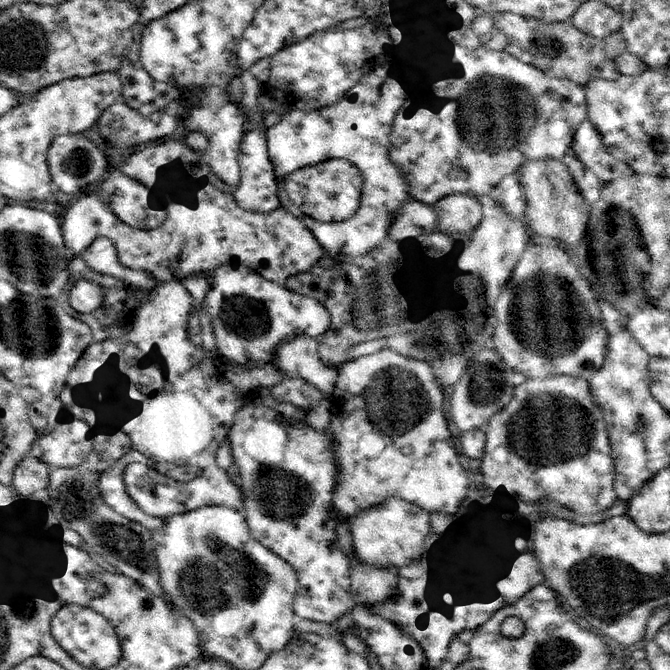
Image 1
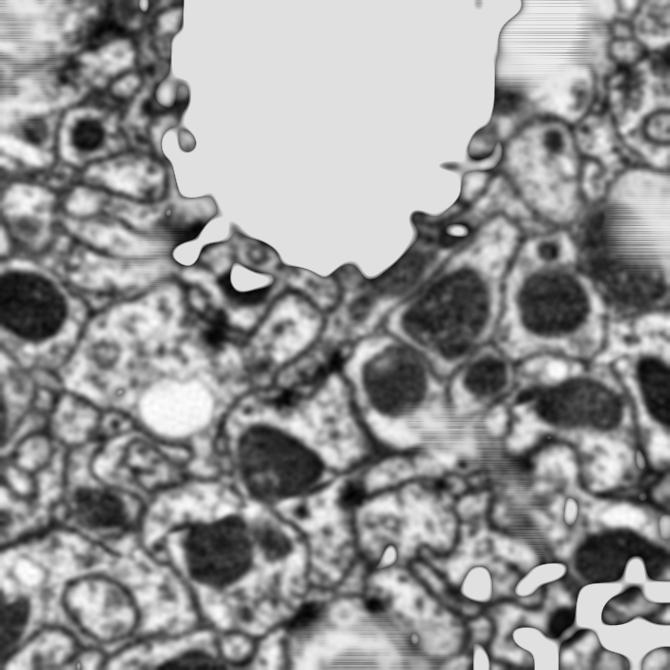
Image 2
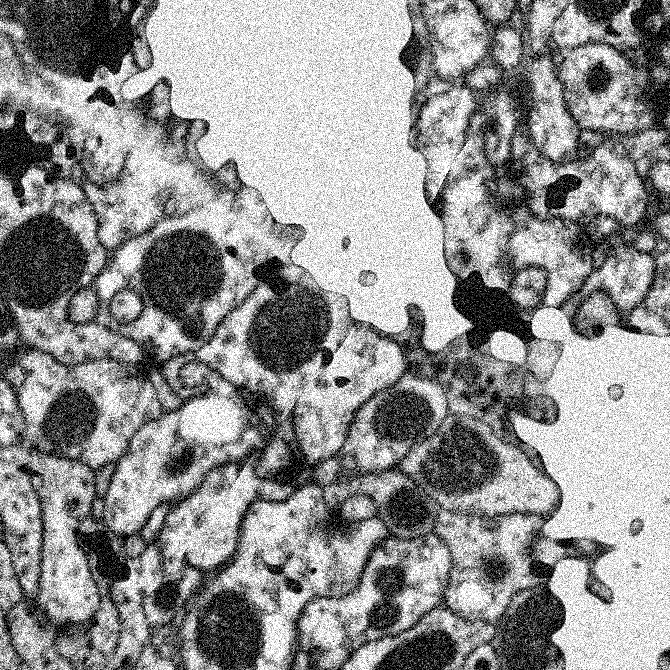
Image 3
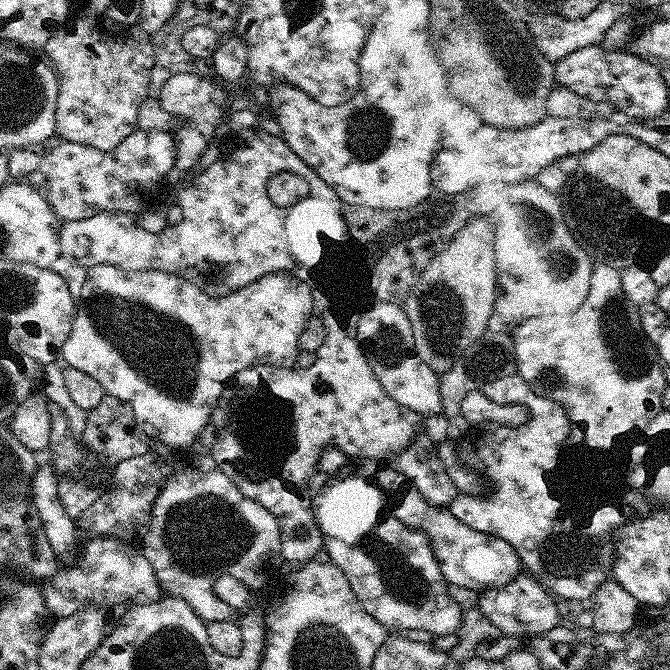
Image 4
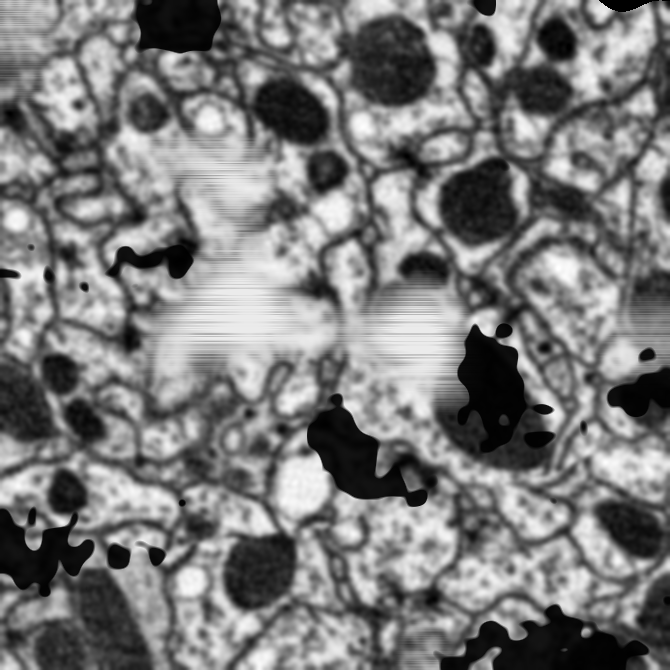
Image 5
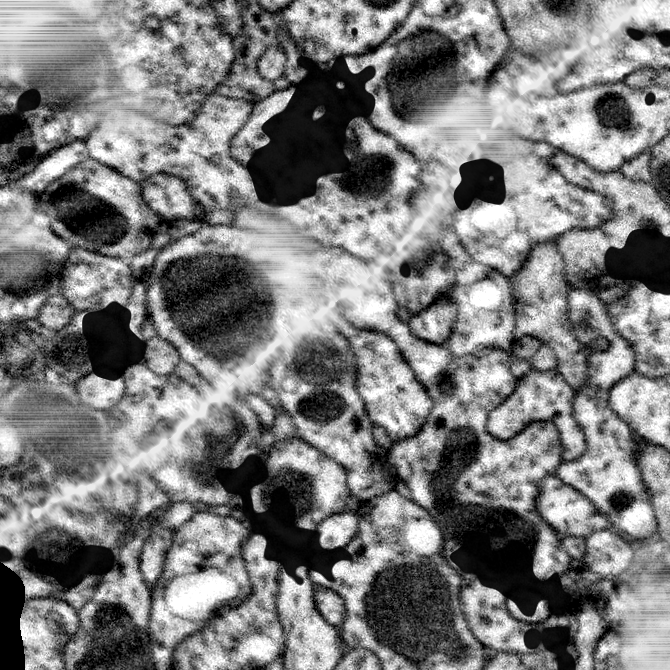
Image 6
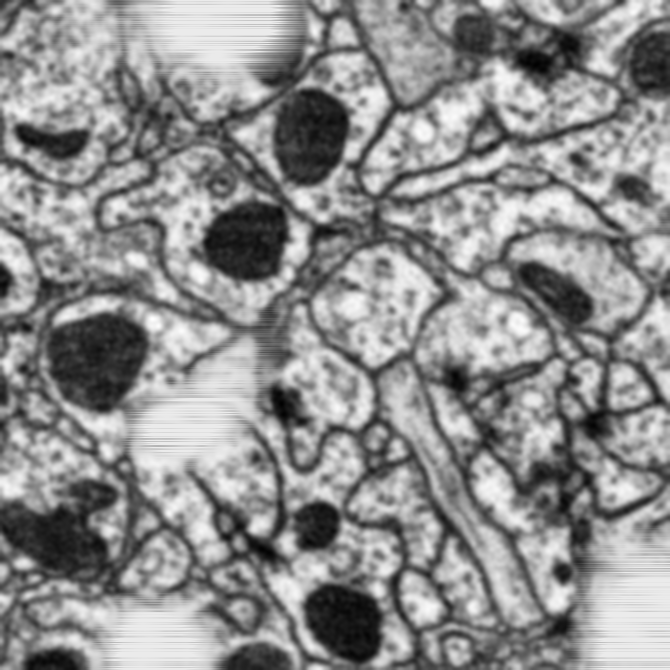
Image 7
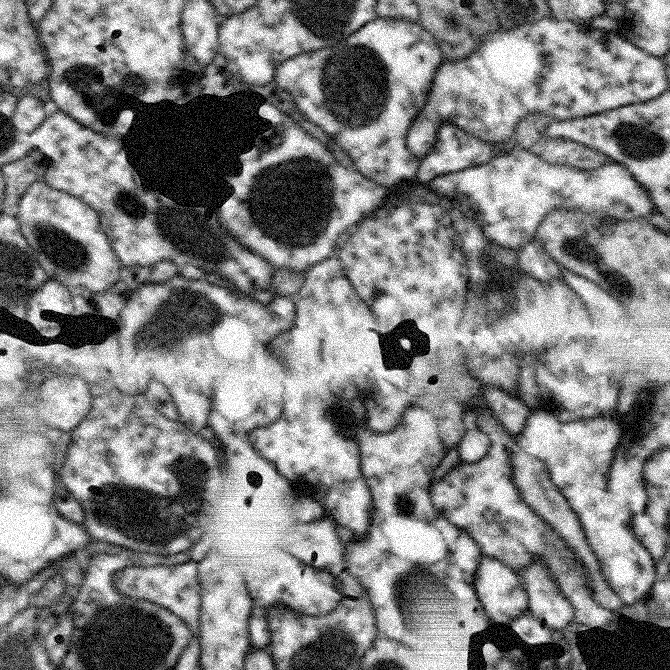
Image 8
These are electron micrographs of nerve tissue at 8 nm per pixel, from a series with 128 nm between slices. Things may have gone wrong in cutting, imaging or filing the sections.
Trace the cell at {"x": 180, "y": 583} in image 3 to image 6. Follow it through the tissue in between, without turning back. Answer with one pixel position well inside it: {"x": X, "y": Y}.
{"x": 607, "y": 553}

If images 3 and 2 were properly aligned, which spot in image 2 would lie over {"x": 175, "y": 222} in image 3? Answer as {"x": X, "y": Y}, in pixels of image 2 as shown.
{"x": 172, "y": 548}

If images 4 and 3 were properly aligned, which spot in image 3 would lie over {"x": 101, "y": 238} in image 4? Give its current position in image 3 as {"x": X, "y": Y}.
{"x": 449, "y": 134}

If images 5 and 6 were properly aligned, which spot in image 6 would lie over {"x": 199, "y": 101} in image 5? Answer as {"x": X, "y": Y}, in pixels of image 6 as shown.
{"x": 585, "y": 521}

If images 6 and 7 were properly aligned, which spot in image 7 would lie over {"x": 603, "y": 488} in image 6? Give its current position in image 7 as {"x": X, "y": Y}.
{"x": 453, "y": 579}

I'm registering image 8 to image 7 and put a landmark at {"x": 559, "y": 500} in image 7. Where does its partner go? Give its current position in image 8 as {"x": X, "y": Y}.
{"x": 612, "y": 474}

